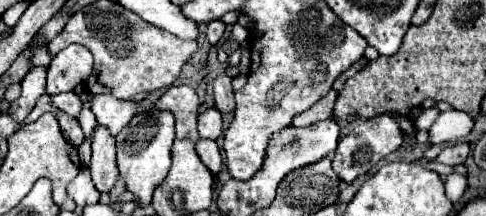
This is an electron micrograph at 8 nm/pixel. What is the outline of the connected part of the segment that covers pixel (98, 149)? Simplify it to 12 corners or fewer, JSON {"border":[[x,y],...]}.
{"border":[[105,126],[93,132],[91,176],[99,192],[117,178],[115,138]]}

